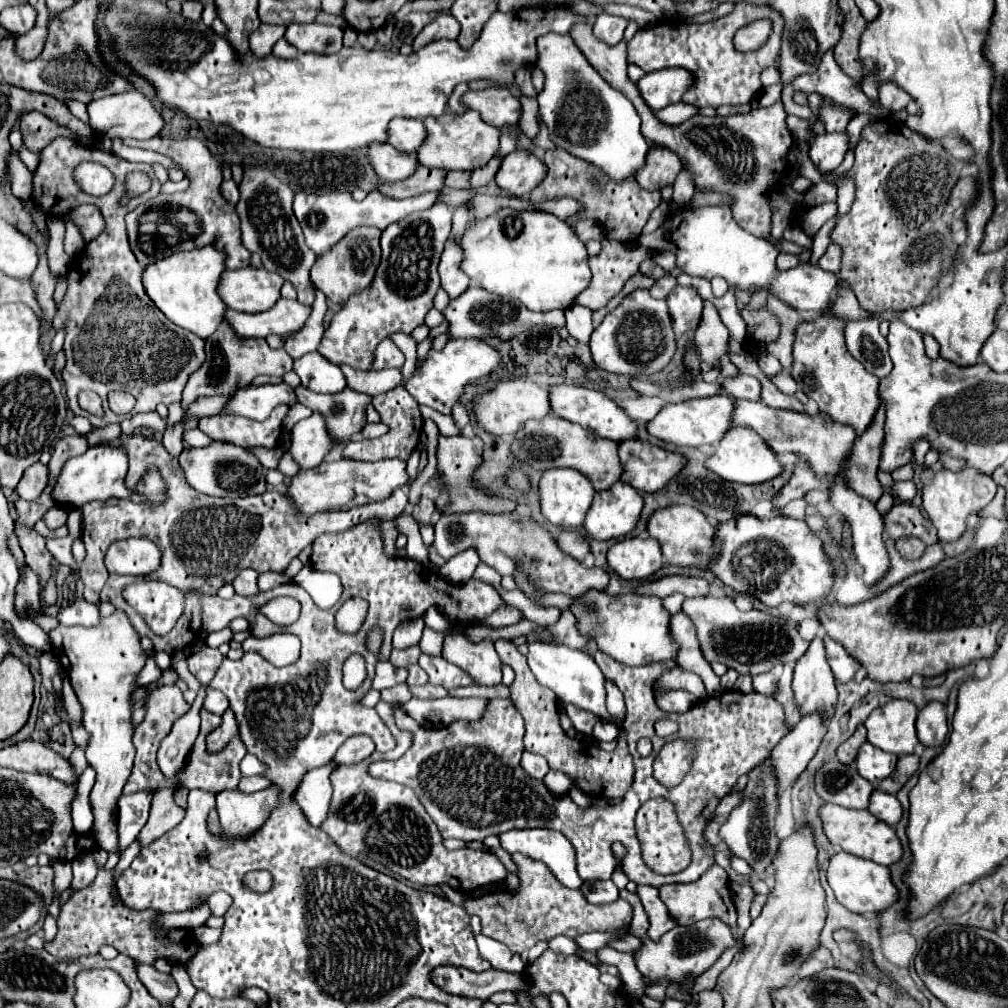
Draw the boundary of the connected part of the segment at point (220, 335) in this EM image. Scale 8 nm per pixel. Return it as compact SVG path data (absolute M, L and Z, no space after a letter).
M227 321L219 325L219 329L207 339L205 345L207 359L205 363L189 377L187 389L189 391L185 399L199 399L207 395L227 395L237 389L245 389L257 375L269 375L283 377L293 369L293 359L283 351L273 351L265 339L253 339L253 337L239 337Z

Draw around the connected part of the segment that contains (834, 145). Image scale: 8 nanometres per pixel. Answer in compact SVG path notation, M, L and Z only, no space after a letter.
M845 131L821 133L811 141L809 157L813 159L813 163L821 173L827 173L837 169L843 163L847 149L849 149L849 135Z

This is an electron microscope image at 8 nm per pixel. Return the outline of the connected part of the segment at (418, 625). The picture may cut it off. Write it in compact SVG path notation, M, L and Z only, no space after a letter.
M421 617L415 619L415 621L403 621L403 623L395 629L393 647L397 647L397 649L407 649L407 647L419 645L423 627L425 627L425 623L423 623Z

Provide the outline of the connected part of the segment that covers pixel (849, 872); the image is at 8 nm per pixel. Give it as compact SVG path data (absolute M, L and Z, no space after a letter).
M839 851L839 853L835 853L835 857L831 857L829 869L827 869L827 881L829 881L837 901L841 905L845 905L849 911L859 913L859 915L875 915L879 911L885 911L899 899L899 891L891 881L889 867L855 857L845 851Z

